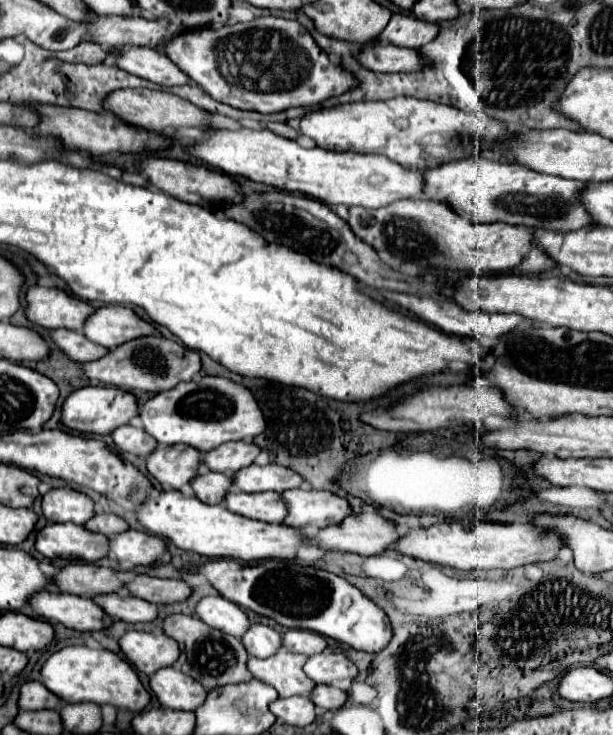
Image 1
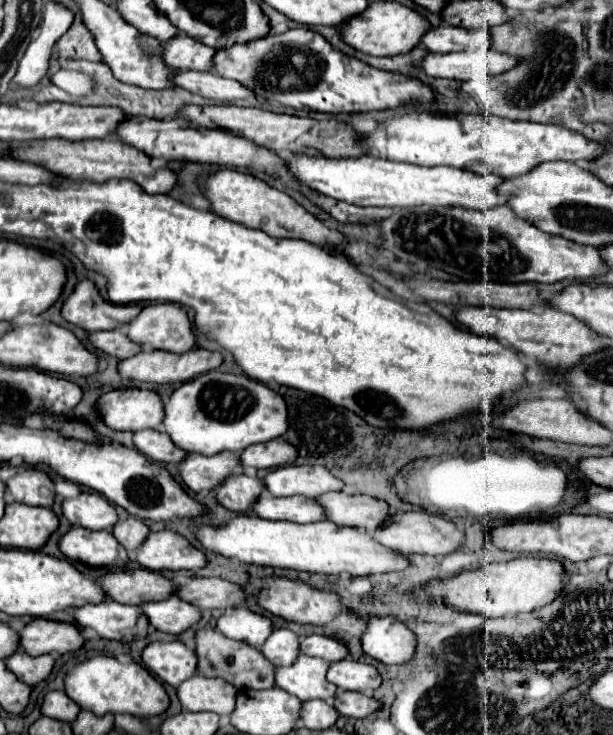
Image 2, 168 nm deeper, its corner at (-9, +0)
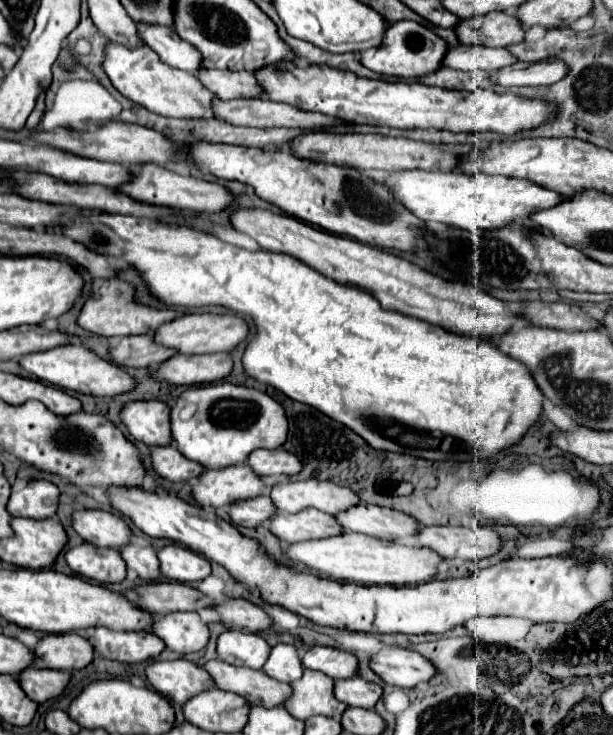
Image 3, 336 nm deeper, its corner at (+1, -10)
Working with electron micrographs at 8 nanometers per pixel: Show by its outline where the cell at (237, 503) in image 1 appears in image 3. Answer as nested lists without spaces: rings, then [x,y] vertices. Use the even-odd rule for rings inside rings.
[[[306,508],[298,514],[276,512],[270,518],[268,528],[274,536],[278,536],[286,544],[298,542],[298,540],[310,540],[310,538],[336,536],[342,532],[342,528],[334,520],[334,516],[320,512],[316,508]]]

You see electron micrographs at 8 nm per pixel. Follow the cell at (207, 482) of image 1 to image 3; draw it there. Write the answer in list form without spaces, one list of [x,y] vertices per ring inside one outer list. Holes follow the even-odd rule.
[[[268,496],[238,500],[228,506],[230,522],[234,526],[244,526],[244,528],[256,528],[258,524],[268,522],[274,512],[276,512],[276,508]]]

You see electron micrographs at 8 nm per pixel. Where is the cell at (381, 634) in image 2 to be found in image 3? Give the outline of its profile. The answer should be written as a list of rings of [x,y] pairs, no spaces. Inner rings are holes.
[[[396,644],[372,654],[370,668],[386,684],[400,688],[414,688],[420,682],[428,682],[436,674],[434,666],[424,656]]]

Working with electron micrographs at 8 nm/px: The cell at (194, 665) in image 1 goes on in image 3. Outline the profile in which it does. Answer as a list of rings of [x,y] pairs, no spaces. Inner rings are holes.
[[[220,658],[208,660],[204,664],[204,670],[210,674],[216,688],[240,694],[250,704],[272,708],[272,706],[282,704],[290,696],[288,684],[270,678],[262,670],[252,670],[246,666],[232,666]]]

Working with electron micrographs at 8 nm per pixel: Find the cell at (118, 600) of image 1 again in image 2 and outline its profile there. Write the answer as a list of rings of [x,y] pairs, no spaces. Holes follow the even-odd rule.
[[[176,594],[160,600],[160,602],[150,602],[142,606],[144,614],[150,618],[152,626],[156,630],[162,632],[170,632],[170,634],[182,634],[188,628],[192,628],[194,624],[198,624],[202,620],[202,612],[192,606],[190,602],[178,598]]]

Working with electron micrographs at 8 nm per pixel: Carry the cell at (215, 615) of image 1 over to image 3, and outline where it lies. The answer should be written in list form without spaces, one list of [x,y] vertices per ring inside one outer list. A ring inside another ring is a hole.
[[[226,630],[216,640],[216,652],[218,658],[234,664],[234,666],[248,666],[254,670],[260,670],[270,654],[270,646],[266,640],[252,632],[238,632],[238,630]]]

